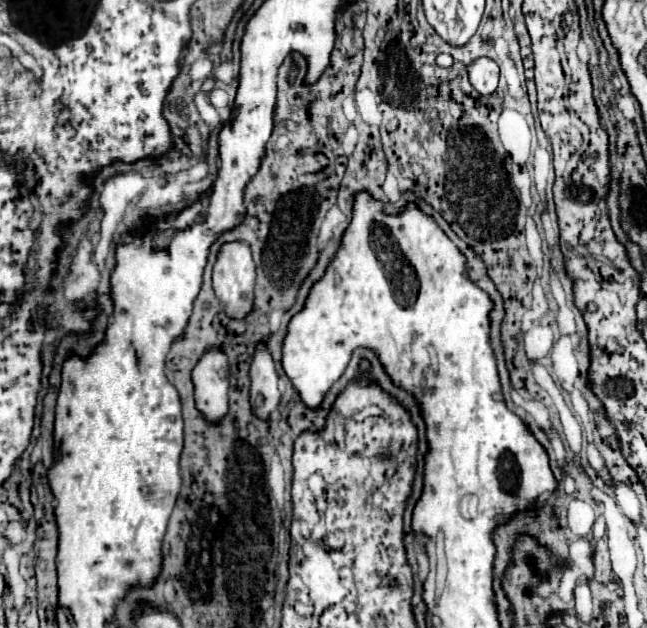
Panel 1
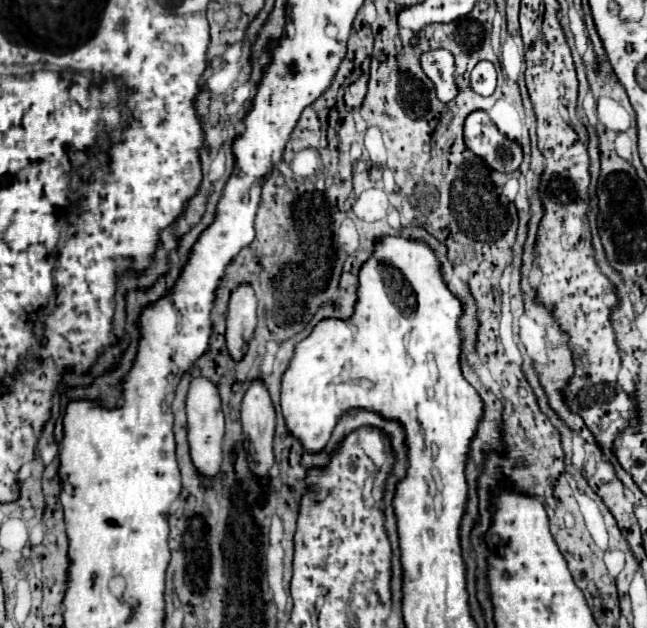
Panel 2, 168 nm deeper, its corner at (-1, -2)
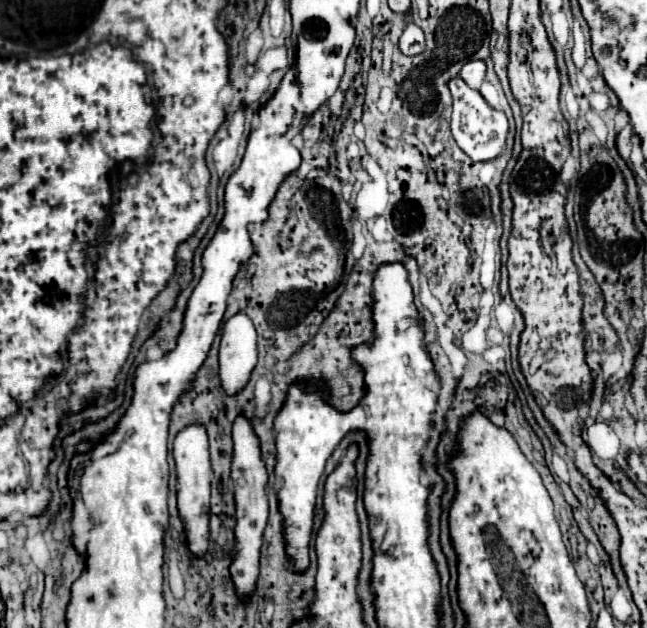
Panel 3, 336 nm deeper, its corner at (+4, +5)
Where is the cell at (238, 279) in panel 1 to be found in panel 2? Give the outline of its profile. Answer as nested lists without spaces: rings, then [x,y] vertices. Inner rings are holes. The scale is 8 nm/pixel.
[[[240,285],[230,295],[228,323],[226,323],[226,345],[232,359],[240,361],[248,349],[248,341],[256,329],[256,295],[250,285]]]

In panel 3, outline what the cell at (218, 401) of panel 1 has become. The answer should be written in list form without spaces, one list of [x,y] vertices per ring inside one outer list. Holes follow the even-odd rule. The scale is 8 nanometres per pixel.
[[[189,424],[183,430],[177,432],[175,442],[173,442],[173,458],[177,464],[177,480],[179,480],[179,494],[177,494],[177,504],[179,512],[185,518],[185,530],[189,538],[189,548],[193,554],[203,554],[207,552],[207,542],[209,542],[209,492],[211,492],[211,458],[209,458],[209,436],[207,428],[203,424]]]

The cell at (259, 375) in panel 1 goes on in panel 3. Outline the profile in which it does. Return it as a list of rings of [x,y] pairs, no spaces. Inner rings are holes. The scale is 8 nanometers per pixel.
[[[239,414],[233,422],[233,470],[231,480],[235,486],[235,504],[237,504],[237,526],[235,526],[235,538],[239,546],[239,556],[231,564],[231,576],[237,586],[237,592],[243,596],[249,596],[255,590],[255,580],[259,576],[259,548],[263,544],[263,530],[267,524],[267,466],[261,454],[261,442],[255,434],[253,424],[245,414]]]

